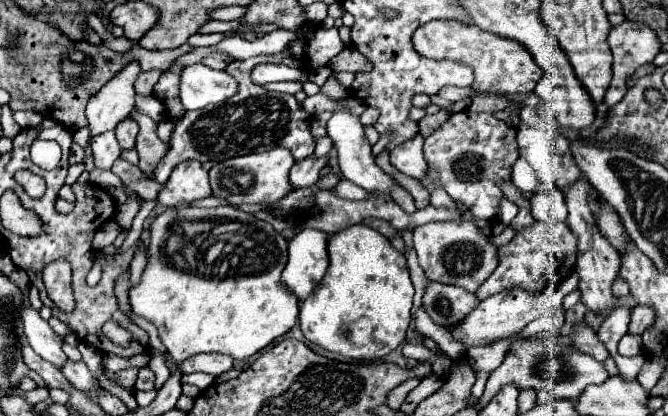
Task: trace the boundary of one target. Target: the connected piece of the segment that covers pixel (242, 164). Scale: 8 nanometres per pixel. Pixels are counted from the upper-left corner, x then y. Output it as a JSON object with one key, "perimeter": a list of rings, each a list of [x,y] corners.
{"perimeter":[[[272,148],[260,154],[248,154],[248,156],[236,156],[226,162],[218,162],[210,168],[210,188],[212,196],[224,198],[228,204],[272,204],[280,200],[284,194],[288,194],[292,188],[288,184],[288,170],[294,164],[292,154],[286,148]]]}

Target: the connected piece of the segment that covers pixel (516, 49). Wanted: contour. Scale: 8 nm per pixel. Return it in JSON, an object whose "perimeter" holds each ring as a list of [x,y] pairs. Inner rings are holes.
{"perimeter":[[[434,20],[418,26],[412,34],[414,50],[426,58],[450,58],[462,64],[472,66],[474,70],[474,90],[486,92],[504,92],[504,94],[528,94],[534,92],[534,86],[542,78],[542,68],[532,62],[530,52],[508,38],[494,38],[478,30],[478,26],[462,26],[454,20]]]}

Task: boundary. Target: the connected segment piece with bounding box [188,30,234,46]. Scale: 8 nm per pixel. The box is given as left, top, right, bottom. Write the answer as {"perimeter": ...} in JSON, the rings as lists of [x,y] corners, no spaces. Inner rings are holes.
{"perimeter":[[[228,30],[228,32],[224,32],[224,34],[194,34],[194,36],[188,40],[188,44],[190,44],[190,46],[214,46],[214,44],[218,44],[222,38],[226,38],[226,36],[230,36],[230,34],[234,34],[234,30]]]}

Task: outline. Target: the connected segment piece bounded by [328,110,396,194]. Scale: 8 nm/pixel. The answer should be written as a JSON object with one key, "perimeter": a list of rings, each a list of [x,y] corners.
{"perimeter":[[[334,110],[332,118],[328,120],[328,136],[334,142],[334,148],[338,152],[338,162],[340,162],[340,172],[346,180],[352,184],[368,190],[368,192],[380,192],[380,194],[390,194],[396,182],[392,180],[390,174],[386,174],[382,168],[378,168],[374,156],[370,154],[370,144],[364,136],[364,126],[360,124],[358,116],[352,116],[346,110]]]}

